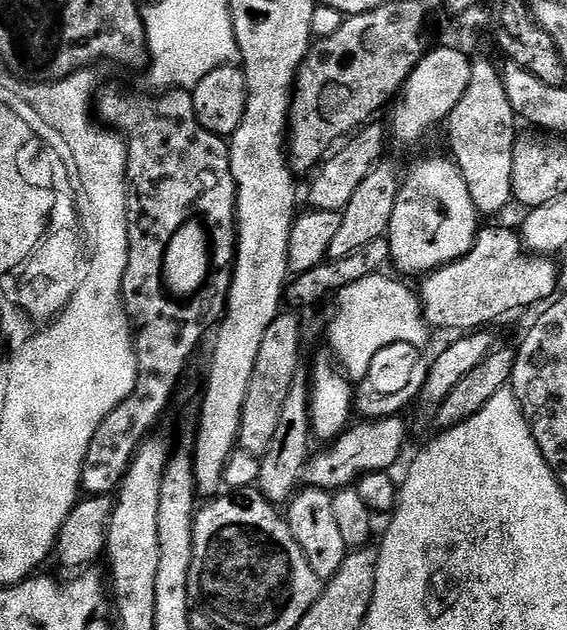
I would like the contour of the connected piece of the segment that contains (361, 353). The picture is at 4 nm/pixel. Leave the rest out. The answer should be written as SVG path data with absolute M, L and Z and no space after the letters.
M377 274L354 282L351 288L343 288L335 297L336 328L328 332L328 344L336 355L339 365L349 381L359 382L366 378L374 354L391 344L421 346L428 340L429 325L424 319L420 298L404 284L391 280L388 274Z

